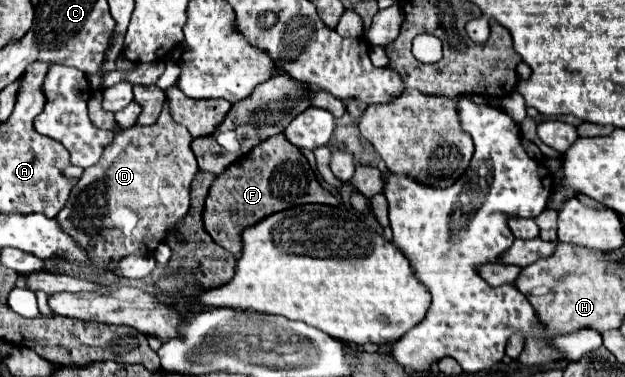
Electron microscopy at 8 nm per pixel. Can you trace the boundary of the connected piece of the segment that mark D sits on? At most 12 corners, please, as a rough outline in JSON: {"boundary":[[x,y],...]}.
{"boundary":[[188,129],[114,135],[56,219],[96,257],[150,255],[188,213]]}

